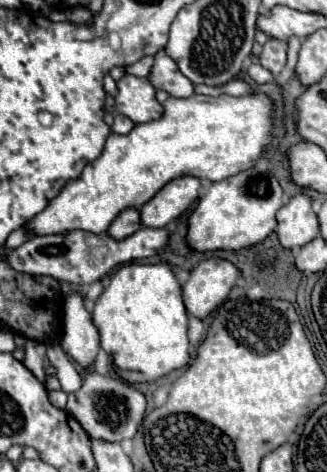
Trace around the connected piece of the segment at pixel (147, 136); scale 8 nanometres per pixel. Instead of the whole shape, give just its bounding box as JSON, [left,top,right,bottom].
[27,90,273,236]

